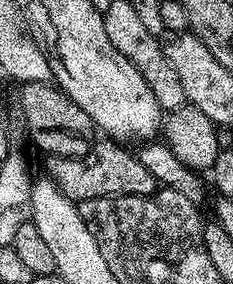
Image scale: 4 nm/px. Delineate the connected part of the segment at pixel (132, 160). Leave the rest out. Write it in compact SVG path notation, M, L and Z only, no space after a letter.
M97 140L80 158L49 157L47 177L71 202L77 204L102 196L146 196L155 194L158 184L142 160L127 145L116 140Z

